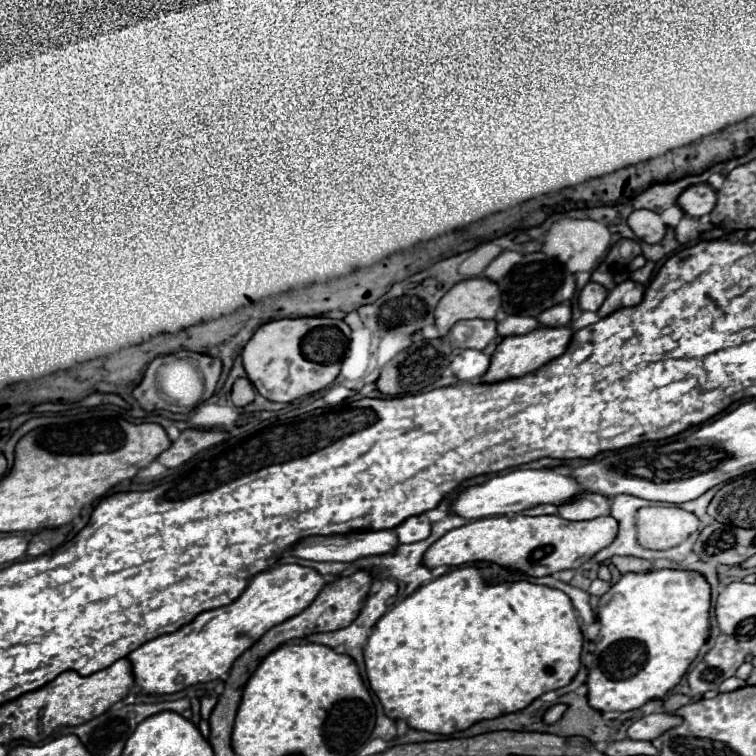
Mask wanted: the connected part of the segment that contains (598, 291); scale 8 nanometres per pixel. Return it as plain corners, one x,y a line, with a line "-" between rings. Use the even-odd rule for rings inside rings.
590,281
590,283
582,289
582,293
580,293
580,297
578,297
578,305
580,305
582,311
598,311
598,309
602,307
606,295
608,295
606,287

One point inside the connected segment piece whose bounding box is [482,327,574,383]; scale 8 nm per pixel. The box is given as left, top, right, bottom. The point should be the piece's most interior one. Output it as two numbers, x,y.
518,355

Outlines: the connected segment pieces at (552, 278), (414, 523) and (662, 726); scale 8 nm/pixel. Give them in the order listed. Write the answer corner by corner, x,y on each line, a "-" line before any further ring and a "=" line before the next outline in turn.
528,253
522,255
520,263
514,265
510,273
500,281
500,289
504,295
504,311
508,315
538,317
542,311
572,299
576,291
576,279
558,259
552,259
544,253
=
418,515
418,517
406,519
394,531
396,531
400,543
418,543
420,539
426,539
430,535
432,523
430,523
430,519
426,515
=
652,713
628,727
628,737
636,741
654,741
660,737
664,731
676,727
682,719
676,715
666,715
666,713

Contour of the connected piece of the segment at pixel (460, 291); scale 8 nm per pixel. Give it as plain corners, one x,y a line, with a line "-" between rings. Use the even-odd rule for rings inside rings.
480,277
456,283
438,303
434,317
442,337
448,335
460,319
494,319
500,307
500,289
496,283

